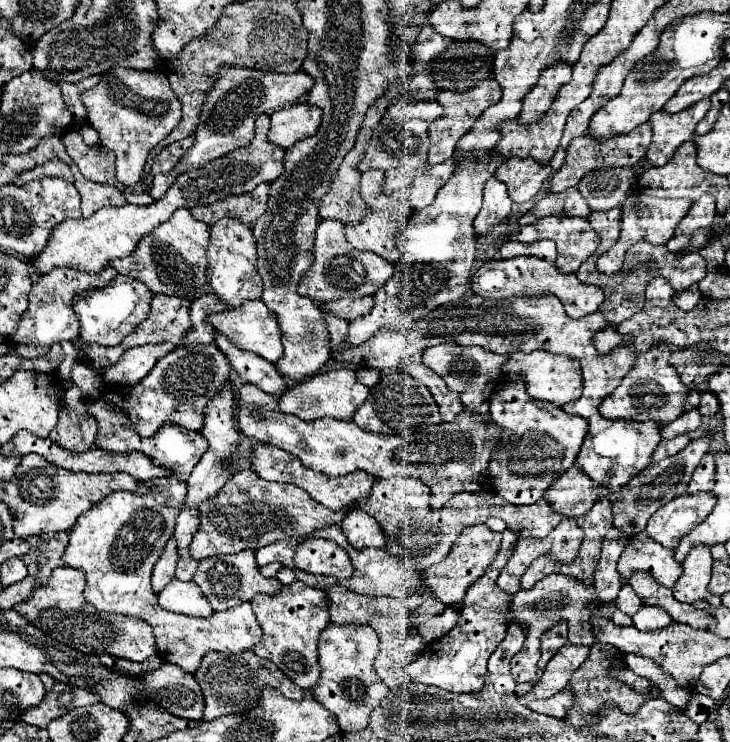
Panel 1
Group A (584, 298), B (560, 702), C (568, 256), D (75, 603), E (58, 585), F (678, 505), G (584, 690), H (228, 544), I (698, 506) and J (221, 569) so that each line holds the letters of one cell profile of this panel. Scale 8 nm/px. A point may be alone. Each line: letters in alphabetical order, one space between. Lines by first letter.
A
B
C
D E
F I
G
H
J

